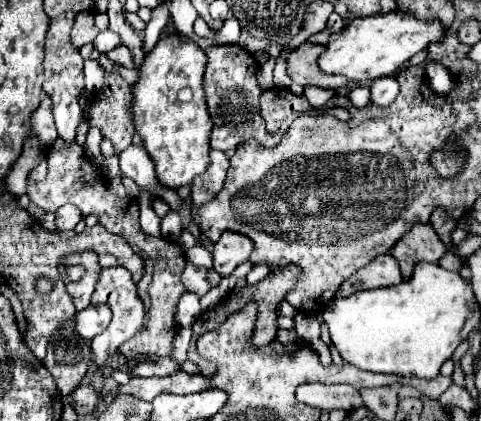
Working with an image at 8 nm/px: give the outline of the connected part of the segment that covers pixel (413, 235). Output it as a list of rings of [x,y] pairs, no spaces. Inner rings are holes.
[[[416,222],[390,250],[390,254],[398,260],[402,278],[408,280],[412,276],[412,268],[418,262],[438,262],[446,252],[446,246],[436,236],[430,224]]]

